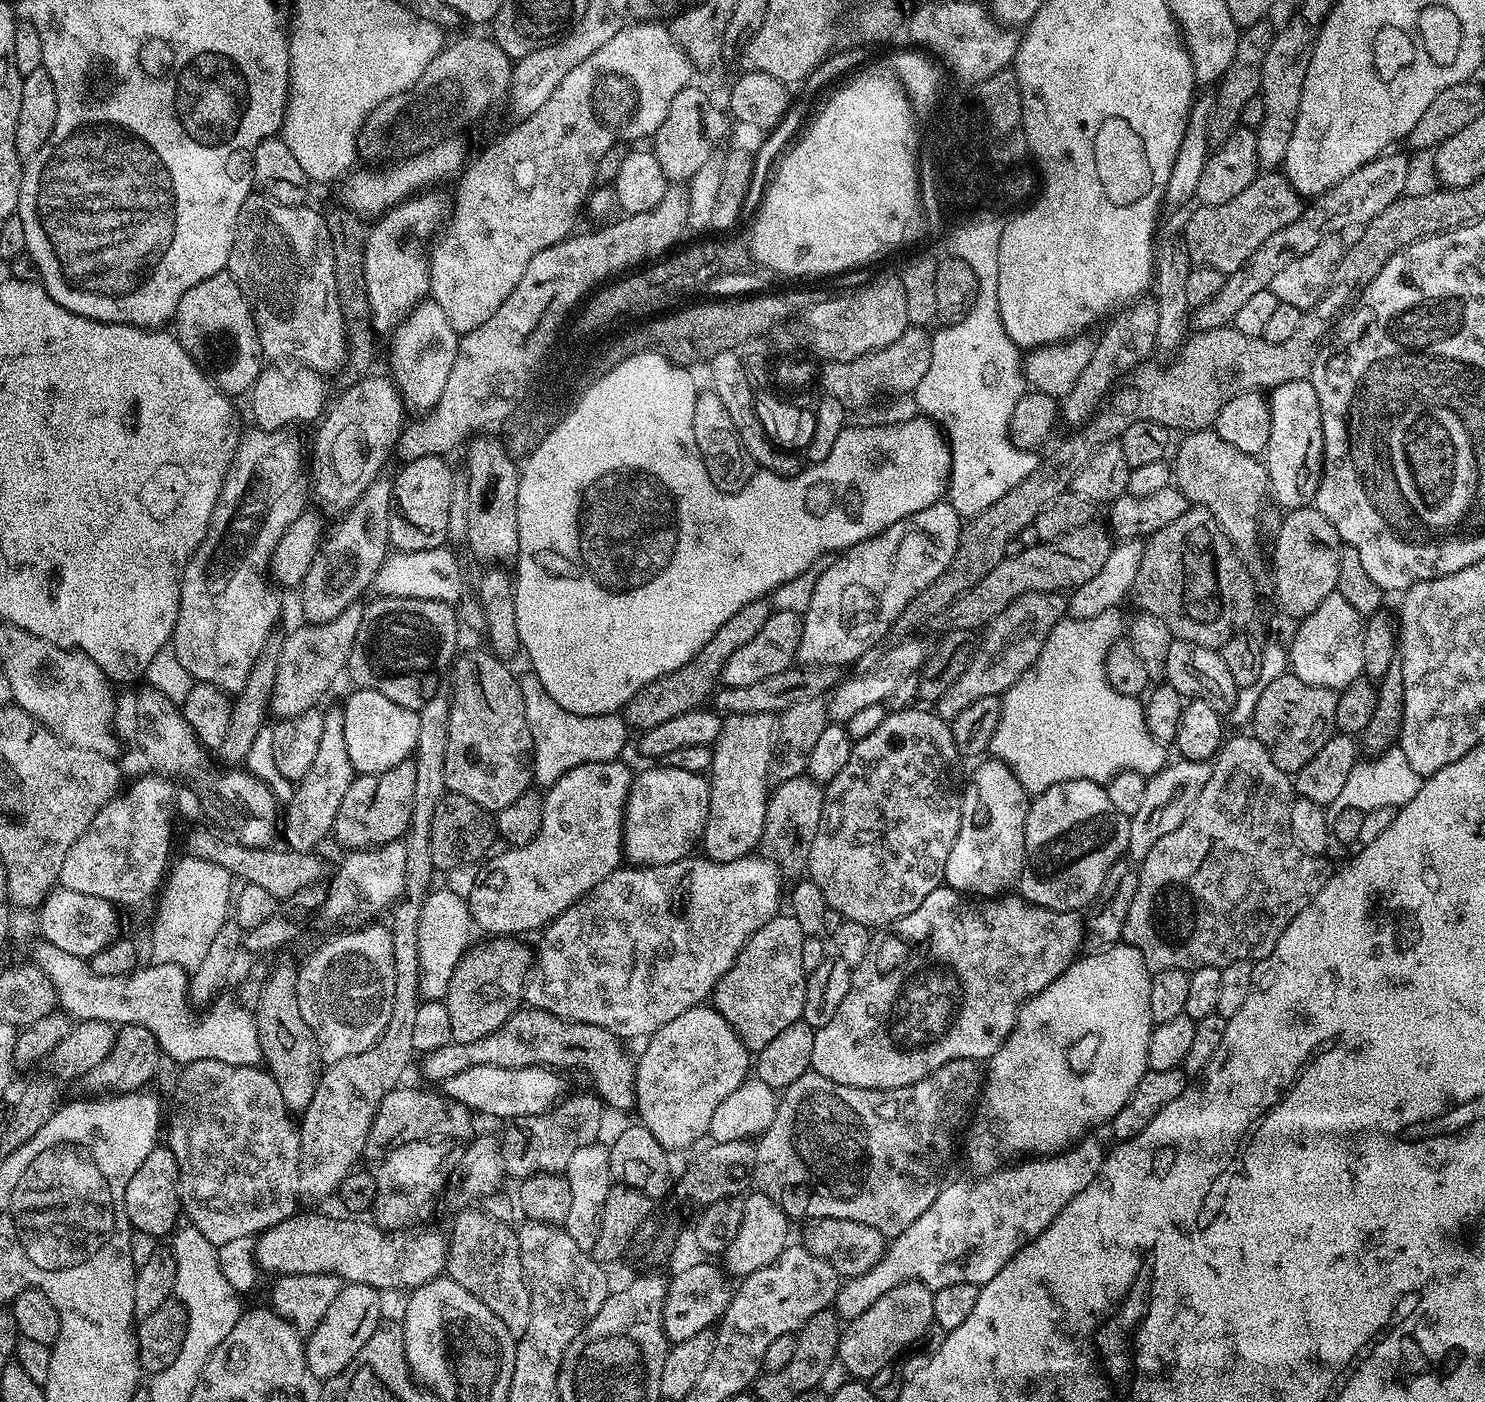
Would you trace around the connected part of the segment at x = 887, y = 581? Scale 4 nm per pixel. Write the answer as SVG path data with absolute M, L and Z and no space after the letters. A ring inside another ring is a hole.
M941 502L839 553L826 574L818 578L810 606L802 614L802 634L796 651L799 663L855 665L866 650L877 647L879 640L892 632L892 624L909 602L950 566L950 558L958 550L961 527L959 514L951 504Z

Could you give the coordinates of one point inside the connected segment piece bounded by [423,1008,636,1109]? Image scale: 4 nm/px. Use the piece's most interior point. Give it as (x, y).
(532, 1037)

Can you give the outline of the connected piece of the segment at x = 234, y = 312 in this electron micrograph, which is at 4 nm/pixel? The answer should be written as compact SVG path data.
M226 270L198 282L198 286L190 286L190 290L182 294L174 317L175 324L174 335L186 354L190 354L190 358L204 371L213 386L225 396L236 398L239 392L247 393L260 377L262 353L252 309L249 308L248 299L242 294L238 282L234 282L234 278Z

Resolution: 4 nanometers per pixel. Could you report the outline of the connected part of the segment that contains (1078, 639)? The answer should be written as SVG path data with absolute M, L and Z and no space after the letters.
M1111 608L1105 610L1102 614L1096 615L1095 618L1078 618L1077 620L1065 618L1059 620L1054 626L1054 630L1050 630L1038 658L1004 693L1000 701L998 730L994 730L990 752L993 757L1010 766L1013 774L1016 775L1018 782L1023 786L1029 797L1040 796L1046 790L1050 790L1050 786L1058 786L1058 782L1070 782L1071 780L1107 782L1113 776L1118 775L1119 772L1137 772L1143 776L1152 777L1165 768L1165 745L1158 743L1150 734L1150 730L1146 726L1143 703L1137 697L1118 694L1118 690L1114 690L1114 686L1110 686L1110 682L1106 678L1106 654L1110 650L1110 646L1114 646L1114 642L1121 639L1126 632L1126 619L1124 620L1122 613L1123 611L1120 608Z

